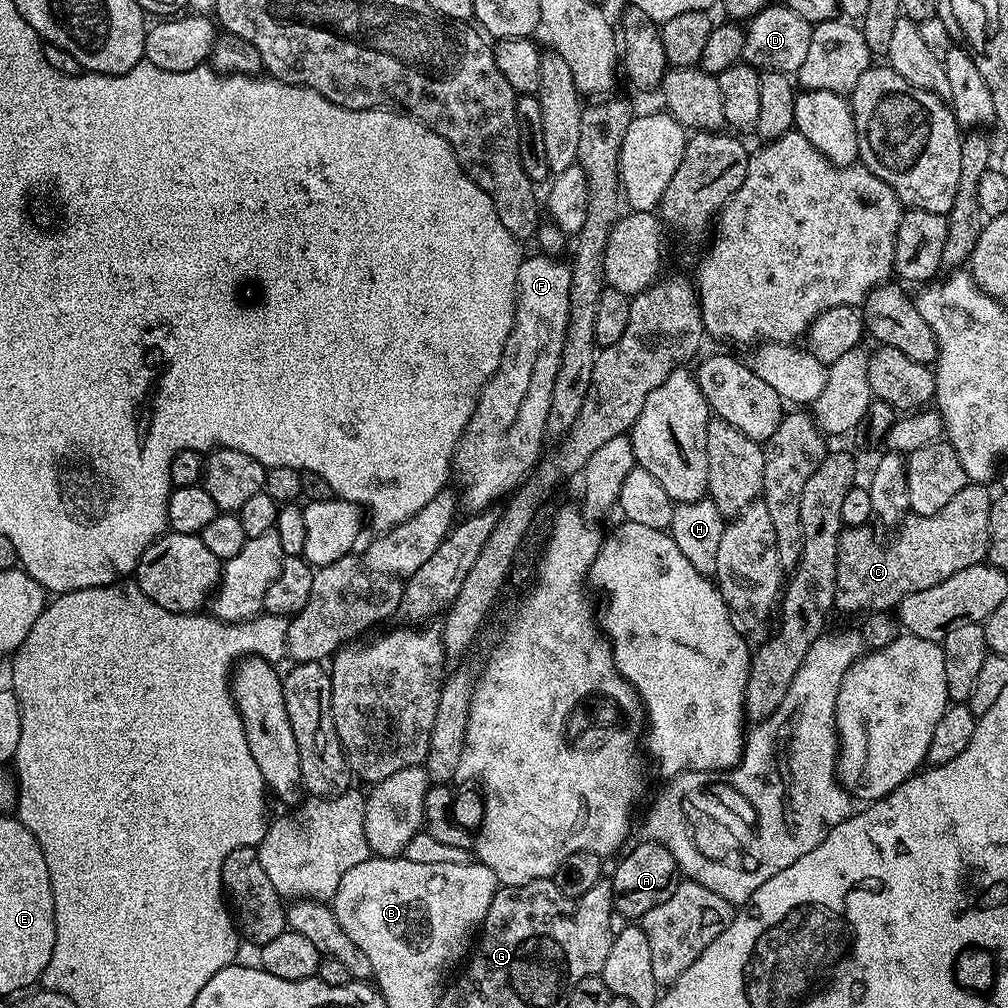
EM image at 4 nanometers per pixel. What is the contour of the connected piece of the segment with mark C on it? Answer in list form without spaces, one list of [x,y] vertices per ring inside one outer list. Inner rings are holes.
[[[970,482],[938,514],[905,516],[888,545],[879,544],[872,537],[871,527],[845,527],[840,534],[838,556],[844,550],[854,562],[842,562],[842,568],[836,568],[835,607],[846,614],[856,614],[856,606],[872,606],[872,612],[888,612],[902,598],[918,590],[930,590],[930,586],[938,586],[952,574],[958,574],[958,570],[966,570],[966,566],[985,563],[994,499],[988,490],[985,485]]]

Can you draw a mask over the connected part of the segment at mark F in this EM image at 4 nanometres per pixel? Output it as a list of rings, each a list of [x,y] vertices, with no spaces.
[[[535,254],[525,255],[518,266],[516,283],[516,313],[514,326],[504,343],[504,353],[498,370],[484,383],[480,395],[476,397],[476,409],[462,438],[456,444],[451,467],[460,471],[460,484],[464,487],[462,504],[475,514],[493,507],[499,496],[505,497],[524,483],[535,469],[545,451],[544,427],[546,413],[550,411],[550,390],[554,390],[554,378],[558,374],[558,362],[562,362],[562,350],[566,342],[566,330],[570,322],[570,278],[571,267],[563,259]]]

